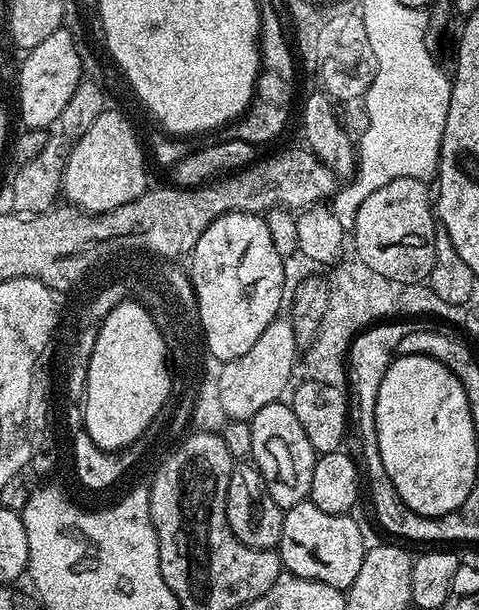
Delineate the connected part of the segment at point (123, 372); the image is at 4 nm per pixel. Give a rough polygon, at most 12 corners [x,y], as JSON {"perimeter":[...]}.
{"perimeter":[[139,307],[103,319],[84,425],[120,452],[160,418],[169,364]]}

